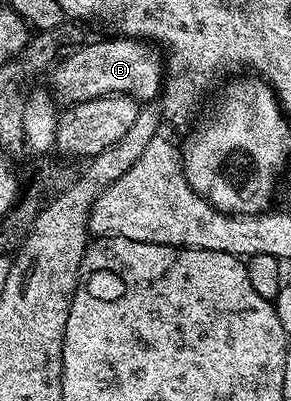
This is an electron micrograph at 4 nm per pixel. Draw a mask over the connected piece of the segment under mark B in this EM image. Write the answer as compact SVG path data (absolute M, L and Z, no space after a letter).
M110 39L114 40L98 40L95 44L86 42L75 47L49 69L49 91L63 105L83 104L105 96L130 96L139 102L150 102L161 93L164 83L163 53L145 40Z

